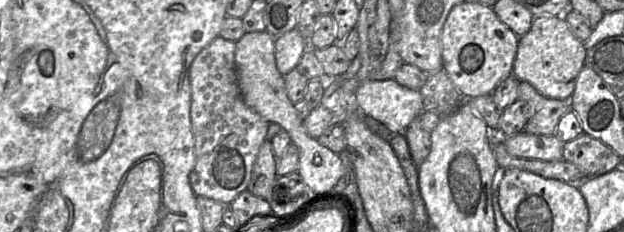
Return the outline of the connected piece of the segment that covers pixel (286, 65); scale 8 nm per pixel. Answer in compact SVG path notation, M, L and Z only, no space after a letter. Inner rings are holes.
M296 28L276 37L275 60L279 72L285 76L295 69L308 48L308 41Z

